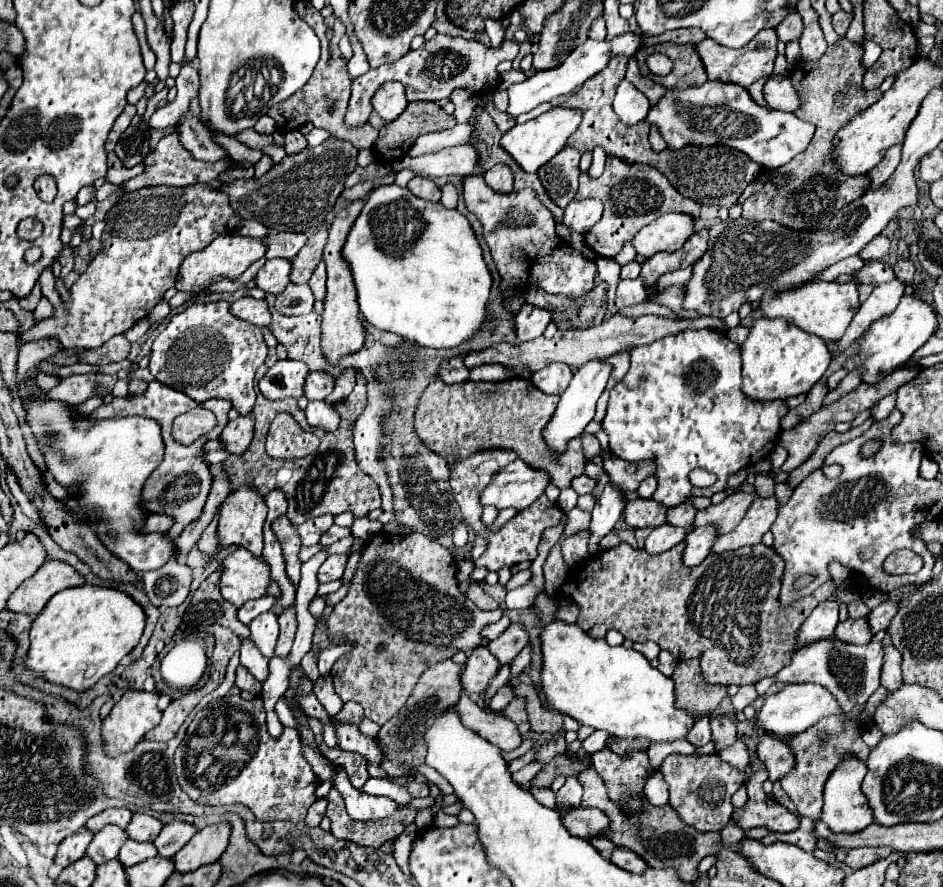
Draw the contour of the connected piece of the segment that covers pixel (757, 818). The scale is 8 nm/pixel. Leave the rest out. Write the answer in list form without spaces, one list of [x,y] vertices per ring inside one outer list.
[[[757,772],[747,778],[749,800],[743,808],[733,812],[733,818],[739,822],[743,830],[765,826],[773,832],[793,832],[799,826],[799,818],[791,814],[785,806],[781,806],[775,798],[763,792],[763,782],[767,780],[767,772]]]

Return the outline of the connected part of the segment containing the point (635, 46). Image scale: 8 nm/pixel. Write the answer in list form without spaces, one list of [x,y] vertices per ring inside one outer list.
[[[623,32],[619,36],[615,36],[613,40],[603,40],[603,42],[595,42],[595,40],[587,40],[585,44],[577,46],[563,64],[555,66],[555,68],[549,68],[549,70],[539,70],[535,76],[527,78],[525,82],[521,84],[511,84],[507,88],[509,92],[509,108],[507,112],[511,116],[519,116],[523,112],[529,112],[533,108],[537,108],[539,104],[543,102],[551,102],[553,98],[559,98],[559,96],[565,96],[565,94],[571,94],[573,90],[577,90],[579,86],[583,86],[583,82],[591,76],[595,76],[597,72],[601,72],[609,62],[611,58],[615,56],[627,56],[627,58],[633,58],[639,50],[641,50],[641,40],[643,40],[643,34],[635,34],[635,32]]]

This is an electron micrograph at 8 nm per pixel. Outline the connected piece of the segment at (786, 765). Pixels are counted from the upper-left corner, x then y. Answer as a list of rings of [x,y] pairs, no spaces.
[[[761,738],[757,744],[757,756],[767,766],[768,778],[771,782],[779,782],[795,768],[795,759],[789,747],[780,740]]]

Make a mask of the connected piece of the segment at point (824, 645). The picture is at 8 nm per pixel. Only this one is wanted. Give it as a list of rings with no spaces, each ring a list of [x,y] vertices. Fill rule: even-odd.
[[[835,636],[817,640],[809,646],[799,648],[793,654],[793,660],[789,666],[785,666],[777,676],[769,679],[761,679],[755,683],[755,688],[760,696],[768,691],[769,687],[775,682],[815,682],[825,686],[829,692],[835,694],[839,706],[845,712],[855,710],[857,706],[865,704],[867,698],[879,688],[879,674],[881,674],[881,662],[883,662],[883,646],[881,642],[869,642],[865,646],[855,646],[837,640]]]

